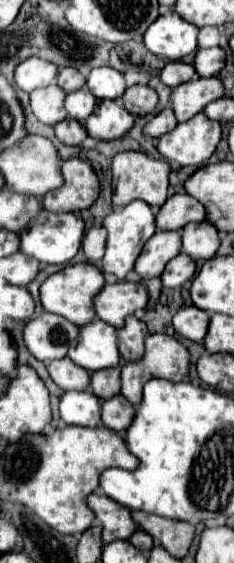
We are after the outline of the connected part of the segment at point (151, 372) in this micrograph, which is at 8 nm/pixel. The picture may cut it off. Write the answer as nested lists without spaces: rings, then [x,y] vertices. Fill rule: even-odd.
[[[150,334],[146,336],[146,354],[142,360],[138,362],[128,362],[122,368],[122,396],[126,400],[132,400],[134,406],[140,404],[142,400],[142,386],[150,380],[150,378],[164,378],[170,382],[182,382],[184,376],[188,376],[190,372],[190,352],[172,336],[168,334]]]

